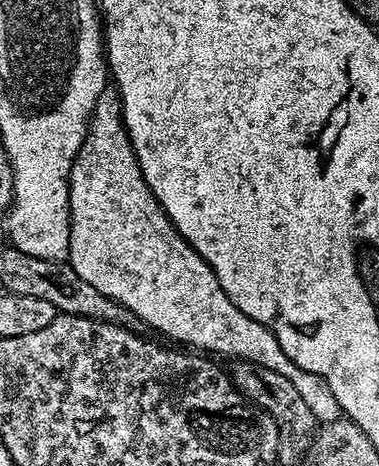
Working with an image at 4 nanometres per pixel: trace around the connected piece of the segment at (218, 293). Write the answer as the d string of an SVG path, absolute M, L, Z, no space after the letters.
M116 93L102 94L93 110L89 132L69 173L69 210L70 250L67 261L83 280L87 280L103 296L126 306L137 319L159 333L198 346L193 347L198 351L215 350L219 354L230 354L233 360L254 362L263 368L277 370L287 376L291 384L295 384L303 400L307 400L311 412L315 412L318 423L334 422L339 417L331 388L327 388L319 376L294 366L271 331L231 302L207 260L189 246L189 241L177 231L165 209L158 204L155 191L141 175L133 145L129 143L129 134L121 120L121 103Z

